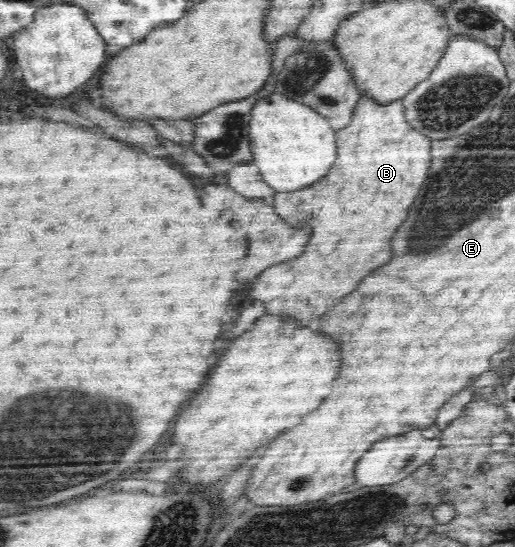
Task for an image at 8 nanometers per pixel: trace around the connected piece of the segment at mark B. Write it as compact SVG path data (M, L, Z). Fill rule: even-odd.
M362 94L355 110L353 110L353 118L351 119L351 122L349 122L343 130L337 130L337 148L339 148L339 150L337 150L337 162L333 162L331 174L329 174L327 178L321 180L321 182L317 182L317 184L305 188L305 190L300 189L292 191L291 193L276 193L270 199L273 209L275 209L275 213L281 216L287 224L290 224L291 226L303 226L303 224L309 224L309 226L311 226L313 232L311 232L311 238L309 238L309 242L307 242L307 246L313 246L313 248L305 248L305 252L303 252L301 256L287 260L287 262L283 262L283 264L271 266L269 270L265 270L265 272L259 274L257 282L255 282L253 288L249 290L249 296L251 296L253 300L263 302L265 312L267 312L266 315L293 318L299 326L309 326L313 318L325 314L331 306L337 306L337 304L341 302L341 298L347 296L349 292L353 292L353 290L357 288L357 284L359 284L359 282L361 282L371 270L383 266L383 264L389 262L389 258L393 256L393 252L391 252L391 238L393 238L395 230L405 222L405 218L407 218L407 214L409 214L409 208L411 208L415 196L419 194L419 188L423 186L423 182L425 182L425 178L427 178L427 170L429 170L429 162L431 162L431 150L429 150L429 146L431 146L432 139L425 138L423 134L415 132L415 130L407 124L407 119L403 116L403 108L403 99L389 102L389 104L379 104L368 94Z

